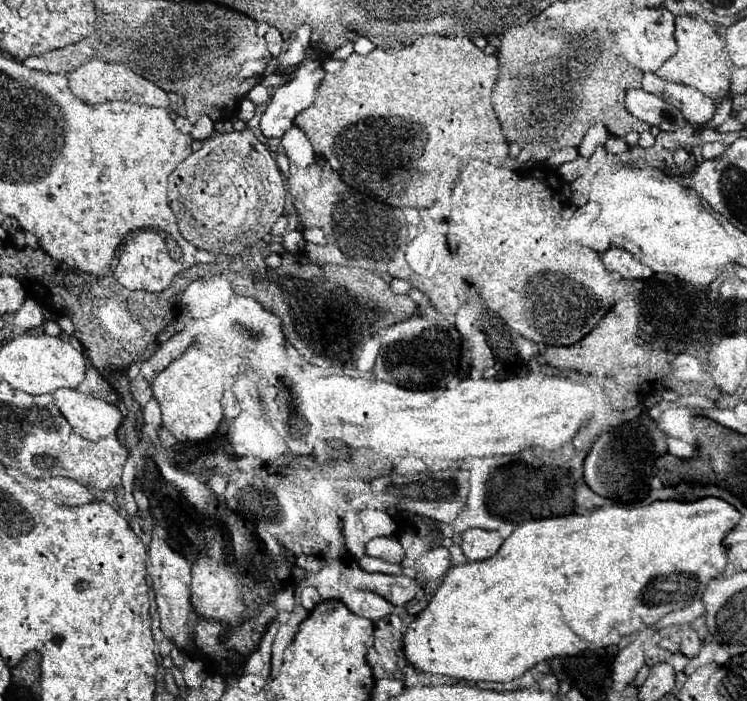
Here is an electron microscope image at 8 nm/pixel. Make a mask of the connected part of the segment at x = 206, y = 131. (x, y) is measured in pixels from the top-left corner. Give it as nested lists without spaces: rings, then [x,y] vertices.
[[[201,116],[201,118],[195,122],[191,136],[193,136],[195,140],[201,140],[201,142],[203,142],[203,140],[207,140],[207,138],[209,138],[213,132],[215,132],[215,126],[213,126],[211,118]]]

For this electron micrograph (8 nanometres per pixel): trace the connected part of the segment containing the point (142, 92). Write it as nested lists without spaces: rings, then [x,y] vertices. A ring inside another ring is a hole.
[[[89,60],[83,66],[69,72],[69,88],[77,98],[81,98],[87,104],[101,104],[101,102],[109,102],[109,100],[129,100],[129,102],[135,102],[135,104],[169,108],[169,96],[163,88],[155,86],[151,80],[135,74],[133,70],[129,70],[123,64]]]

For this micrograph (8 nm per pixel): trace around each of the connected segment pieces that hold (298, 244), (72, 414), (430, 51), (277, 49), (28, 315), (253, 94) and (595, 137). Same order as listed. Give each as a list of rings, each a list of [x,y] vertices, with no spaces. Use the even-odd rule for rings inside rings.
[[[289,230],[289,232],[285,234],[283,246],[285,246],[285,250],[289,250],[289,252],[297,252],[297,250],[301,250],[301,248],[305,246],[303,234],[301,234],[301,232],[297,232],[297,230]]]
[[[59,388],[53,392],[53,400],[73,430],[85,440],[101,440],[113,436],[121,426],[123,418],[119,408],[101,398],[71,388]]]
[[[421,36],[419,40],[415,40],[411,46],[405,48],[397,48],[397,50],[385,50],[385,48],[375,48],[371,54],[367,56],[359,56],[359,54],[351,54],[343,66],[339,68],[339,72],[335,74],[327,74],[325,82],[321,82],[321,90],[317,94],[315,104],[309,110],[303,110],[297,116],[297,126],[301,126],[301,130],[307,134],[309,142],[313,144],[313,150],[321,156],[325,156],[325,160],[331,164],[331,168],[341,176],[341,180],[349,186],[359,190],[361,194],[375,198],[379,202],[397,206],[397,208],[428,208],[433,204],[435,194],[447,194],[450,192],[457,181],[457,173],[463,162],[467,162],[469,158],[479,158],[485,162],[491,162],[495,166],[503,166],[507,156],[509,156],[509,142],[505,140],[503,132],[501,132],[501,124],[499,118],[491,106],[491,90],[495,86],[495,80],[499,76],[499,60],[495,54],[485,54],[483,50],[479,50],[467,36]]]
[[[269,28],[269,32],[265,34],[265,40],[267,40],[267,50],[271,56],[279,56],[281,54],[281,48],[283,48],[283,38],[281,38],[281,32],[277,28]]]
[[[25,300],[25,304],[21,306],[19,312],[15,312],[13,318],[13,336],[37,328],[39,324],[43,324],[43,314],[41,314],[41,306],[35,300]]]
[[[255,84],[255,86],[249,90],[247,98],[259,106],[263,100],[269,100],[269,90],[267,90],[265,86],[261,86],[261,84]]]
[[[603,124],[591,126],[591,128],[587,130],[587,134],[585,134],[585,138],[583,138],[583,144],[579,146],[579,154],[581,154],[581,156],[591,156],[593,150],[595,150],[599,144],[603,144],[607,138],[609,138],[609,132],[607,132],[607,128],[605,128]]]

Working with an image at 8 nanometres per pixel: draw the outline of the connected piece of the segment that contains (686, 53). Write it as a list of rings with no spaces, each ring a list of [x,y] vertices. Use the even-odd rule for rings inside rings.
[[[679,16],[675,18],[675,42],[677,42],[677,54],[665,60],[665,64],[657,70],[657,74],[663,80],[693,86],[713,100],[724,98],[731,83],[729,54],[725,50],[725,40],[719,36],[717,28],[693,16]]]

